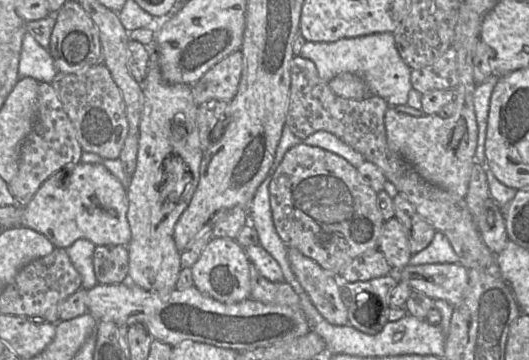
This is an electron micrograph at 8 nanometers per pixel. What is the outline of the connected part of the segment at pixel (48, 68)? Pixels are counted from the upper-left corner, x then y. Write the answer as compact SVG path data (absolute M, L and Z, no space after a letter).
M28 32L23 37L18 76L30 77L38 82L51 83L57 70L48 49L43 48Z

